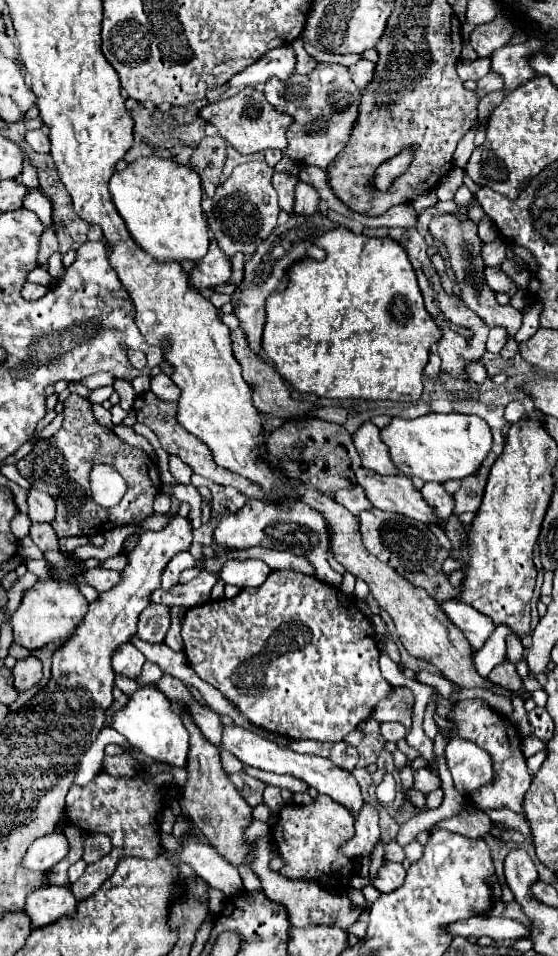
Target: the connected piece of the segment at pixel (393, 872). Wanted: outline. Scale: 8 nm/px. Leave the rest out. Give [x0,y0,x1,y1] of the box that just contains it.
[371,862,405,892]

